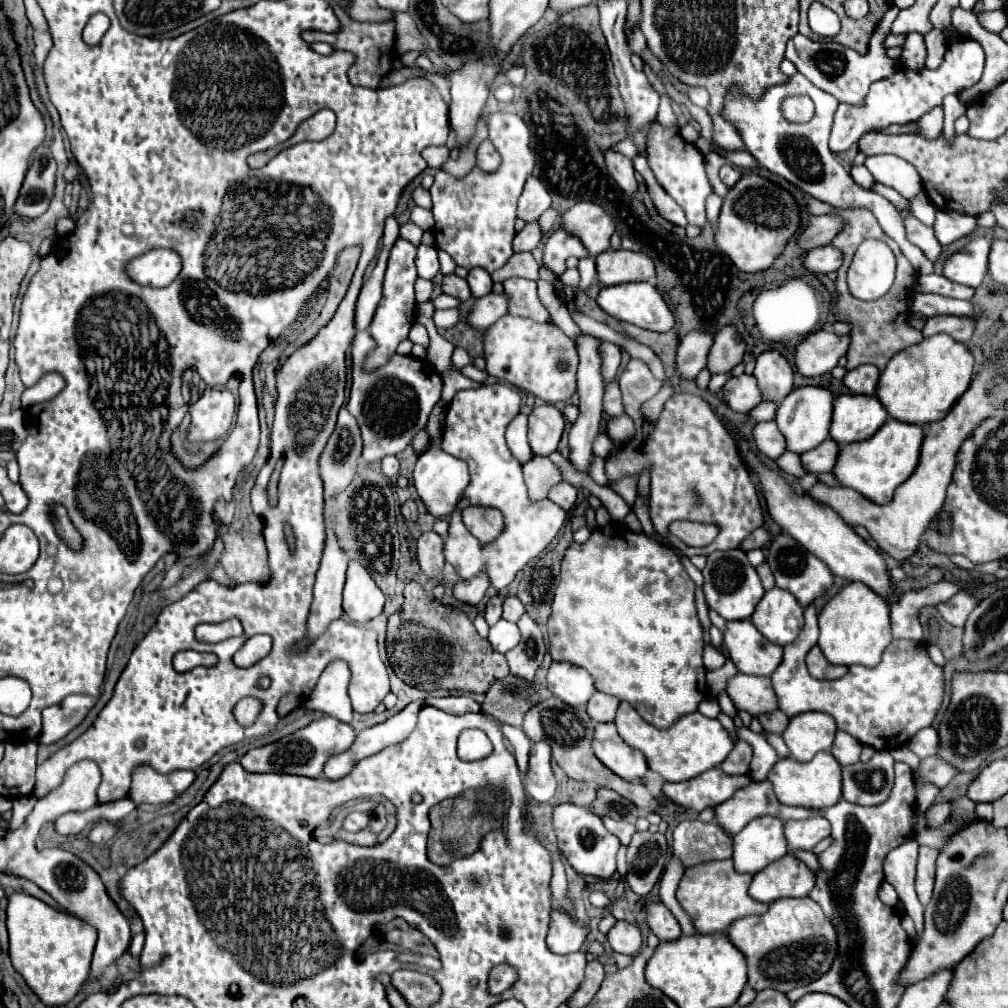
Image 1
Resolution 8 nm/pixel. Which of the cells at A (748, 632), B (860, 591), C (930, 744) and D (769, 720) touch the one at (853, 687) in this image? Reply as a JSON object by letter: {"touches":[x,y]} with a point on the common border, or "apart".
{"A":{"touches":[780,661]},"B":{"touches":[879,660]},"C":{"touches":[917,732]},"D":{"touches":[784,712]}}

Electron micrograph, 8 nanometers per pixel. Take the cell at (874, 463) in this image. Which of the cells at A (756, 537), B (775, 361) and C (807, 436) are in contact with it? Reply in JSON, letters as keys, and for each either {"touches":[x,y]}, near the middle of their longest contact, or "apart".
{"A":"apart","B":"apart","C":"apart"}

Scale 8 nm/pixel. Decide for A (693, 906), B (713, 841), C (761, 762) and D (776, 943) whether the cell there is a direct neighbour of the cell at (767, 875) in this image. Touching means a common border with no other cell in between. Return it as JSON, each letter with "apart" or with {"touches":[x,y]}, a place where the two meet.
{"A":{"touches":[751,896]},"B":"apart","C":"apart","D":{"touches":[789,897]}}

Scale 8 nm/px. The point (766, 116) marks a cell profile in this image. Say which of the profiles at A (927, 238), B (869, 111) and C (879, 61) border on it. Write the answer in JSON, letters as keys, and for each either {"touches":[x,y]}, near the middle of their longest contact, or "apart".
{"A":{"touches":[912,242]},"B":{"touches":[829,133]},"C":{"touches":[818,87]}}

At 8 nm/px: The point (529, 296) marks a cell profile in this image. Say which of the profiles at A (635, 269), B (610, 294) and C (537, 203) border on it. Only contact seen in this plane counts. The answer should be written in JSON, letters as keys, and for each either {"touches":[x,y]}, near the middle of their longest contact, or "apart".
{"A":"apart","B":"apart","C":"apart"}

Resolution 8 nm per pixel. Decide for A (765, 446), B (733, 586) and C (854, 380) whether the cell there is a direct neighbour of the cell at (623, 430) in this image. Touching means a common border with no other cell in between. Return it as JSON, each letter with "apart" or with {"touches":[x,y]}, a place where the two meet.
{"A":"apart","B":"apart","C":"apart"}

